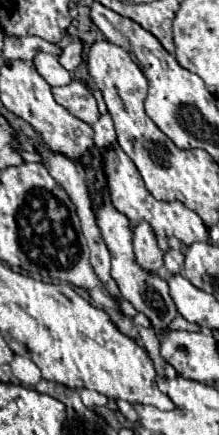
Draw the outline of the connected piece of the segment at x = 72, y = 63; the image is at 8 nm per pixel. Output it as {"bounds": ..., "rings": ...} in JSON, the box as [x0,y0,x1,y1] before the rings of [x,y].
{"bounds":[59,40,83,72],"rings":[[[73,40],[65,50],[63,50],[63,54],[59,56],[59,62],[61,62],[61,66],[65,68],[65,70],[69,70],[69,72],[73,72],[81,62],[83,62],[83,42],[81,40]]]}

